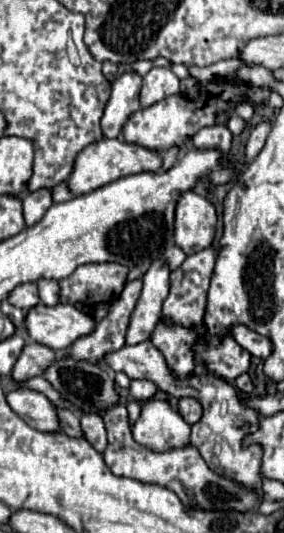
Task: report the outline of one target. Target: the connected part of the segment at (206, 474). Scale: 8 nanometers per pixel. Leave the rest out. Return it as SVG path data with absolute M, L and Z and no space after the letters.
M115 405L103 415L103 423L107 429L107 449L105 449L105 461L111 467L113 473L121 477L131 477L143 483L157 483L161 487L167 487L179 495L179 499L185 505L195 505L201 509L237 509L237 511L257 511L259 497L255 491L245 489L243 485L225 479L217 473L213 473L203 457L199 455L199 449L193 445L171 449L165 453L155 453L139 445L131 437L131 429L127 425L127 409L125 405Z

